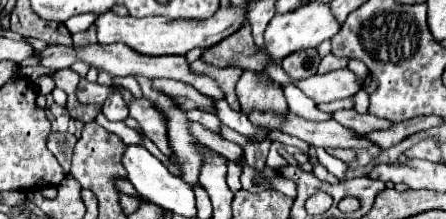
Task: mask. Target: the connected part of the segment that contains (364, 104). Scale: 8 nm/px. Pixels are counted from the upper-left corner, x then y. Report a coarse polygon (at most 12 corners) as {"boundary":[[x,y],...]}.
{"boundary":[[365,89],[353,95],[353,109],[357,113],[367,113],[369,95]]}

